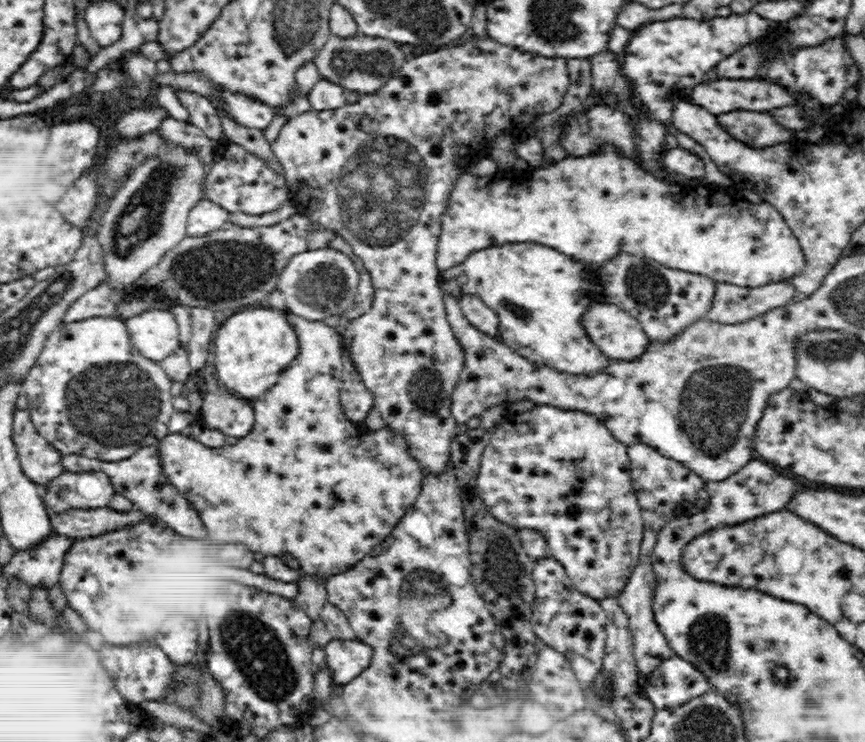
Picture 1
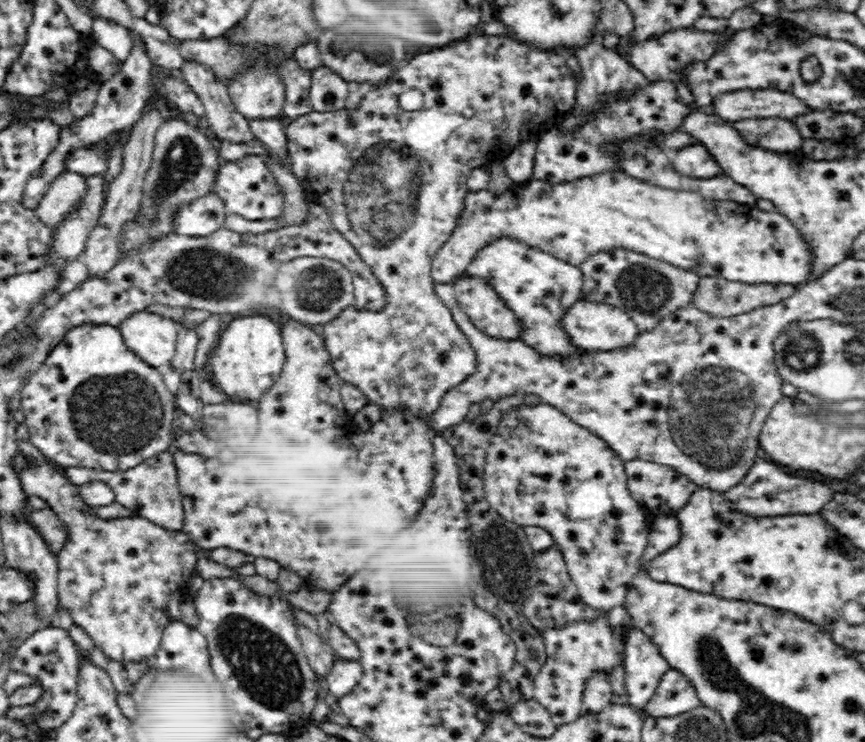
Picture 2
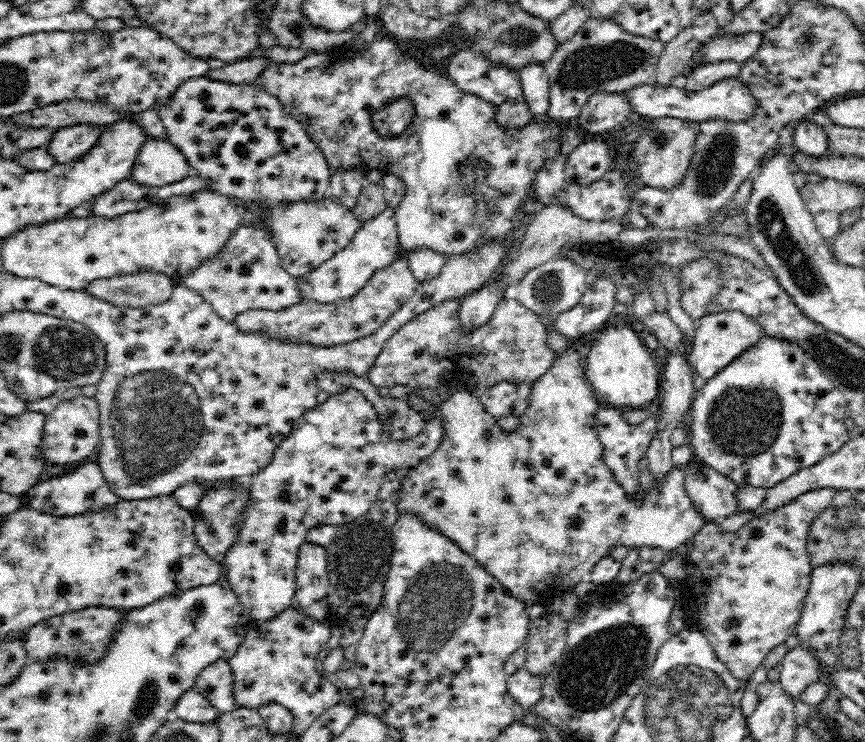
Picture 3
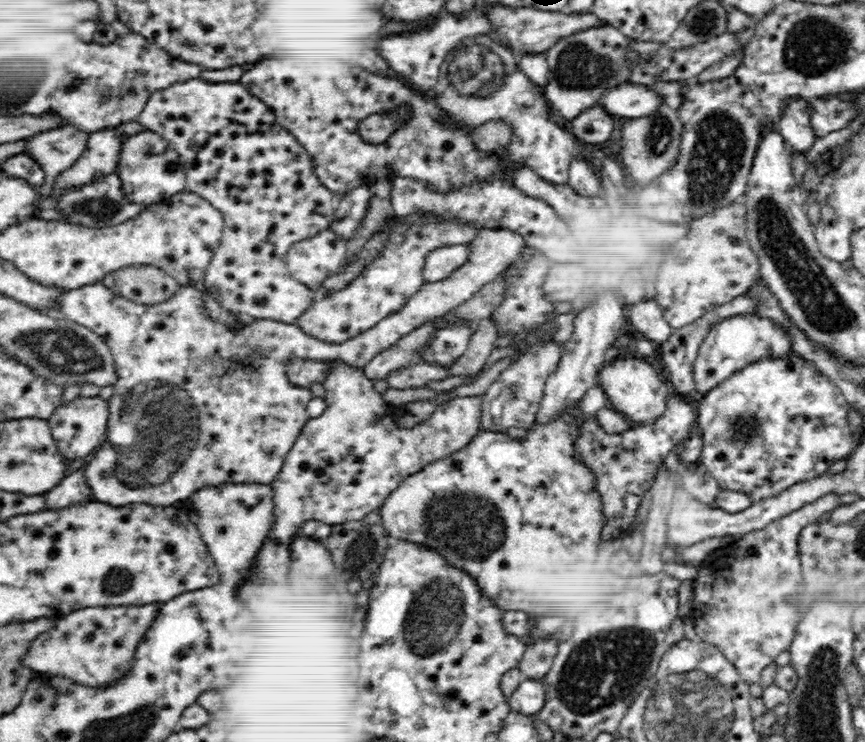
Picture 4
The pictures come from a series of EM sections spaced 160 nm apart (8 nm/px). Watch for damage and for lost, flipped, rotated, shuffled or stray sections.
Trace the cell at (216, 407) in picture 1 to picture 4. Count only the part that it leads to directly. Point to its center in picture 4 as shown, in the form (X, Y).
(627, 464)

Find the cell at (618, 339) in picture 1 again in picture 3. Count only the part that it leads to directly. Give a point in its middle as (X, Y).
(309, 323)

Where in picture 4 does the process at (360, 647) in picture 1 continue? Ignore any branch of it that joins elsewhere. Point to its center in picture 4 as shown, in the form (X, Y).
(528, 699)

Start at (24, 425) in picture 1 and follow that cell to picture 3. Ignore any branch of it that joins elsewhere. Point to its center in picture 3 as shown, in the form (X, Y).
(745, 608)

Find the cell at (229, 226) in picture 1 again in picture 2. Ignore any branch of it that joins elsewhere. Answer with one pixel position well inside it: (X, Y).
(226, 272)

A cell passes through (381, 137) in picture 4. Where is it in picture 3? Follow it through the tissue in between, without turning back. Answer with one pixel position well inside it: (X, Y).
(397, 117)

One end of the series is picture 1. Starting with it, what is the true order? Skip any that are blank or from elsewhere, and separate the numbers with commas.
1, 2, 3, 4

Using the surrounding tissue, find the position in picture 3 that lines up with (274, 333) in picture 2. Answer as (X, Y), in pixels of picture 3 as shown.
(590, 333)

